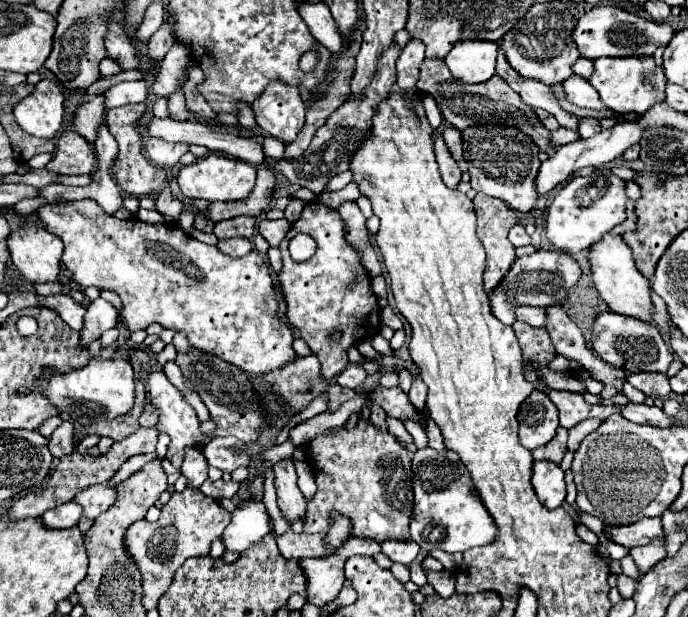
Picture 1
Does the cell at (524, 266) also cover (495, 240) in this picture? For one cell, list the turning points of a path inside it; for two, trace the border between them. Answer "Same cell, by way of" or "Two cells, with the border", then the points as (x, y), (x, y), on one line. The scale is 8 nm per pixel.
Two cells, with the border (488, 292), (492, 291), (504, 278), (504, 275), (510, 270), (511, 264), (517, 258)

